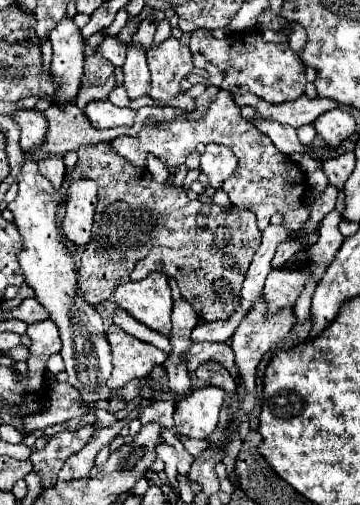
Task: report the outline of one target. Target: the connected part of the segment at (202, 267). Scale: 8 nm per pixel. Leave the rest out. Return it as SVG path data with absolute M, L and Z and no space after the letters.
M205 203L197 217L195 241L183 245L183 249L155 247L147 259L137 263L131 279L139 281L151 271L163 271L177 281L181 295L193 305L203 321L227 321L231 311L239 307L239 289L259 245L261 231L251 211L233 205L219 207L215 203Z

